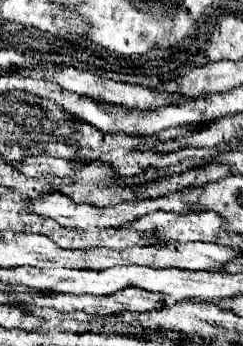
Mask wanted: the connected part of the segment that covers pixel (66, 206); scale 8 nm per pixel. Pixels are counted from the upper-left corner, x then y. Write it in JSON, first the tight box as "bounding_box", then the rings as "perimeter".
{"bounding_box":[29,192,187,230],"perimeter":[[[51,192],[51,194],[43,194],[41,198],[33,198],[29,202],[29,212],[31,214],[41,214],[41,216],[51,216],[55,222],[59,222],[61,226],[71,226],[71,228],[79,228],[79,230],[89,230],[89,228],[117,228],[117,226],[130,225],[133,220],[151,214],[155,210],[165,210],[165,212],[177,212],[177,214],[187,214],[187,204],[183,204],[179,200],[179,192],[171,192],[163,198],[145,198],[145,200],[129,200],[129,202],[119,202],[115,206],[95,207],[89,204],[75,204],[73,200],[69,200],[67,196],[61,196],[59,192]]]}

